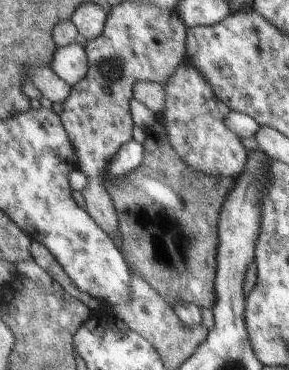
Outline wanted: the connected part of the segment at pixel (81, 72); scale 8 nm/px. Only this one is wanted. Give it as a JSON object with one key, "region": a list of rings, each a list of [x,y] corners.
{"region":[[[75,43],[67,47],[56,46],[52,66],[74,88],[88,77],[92,65],[85,47]]]}

